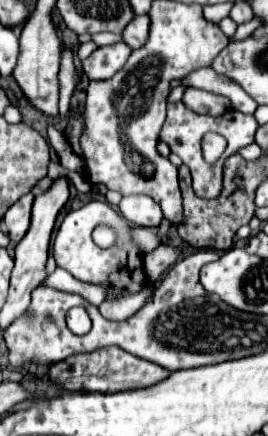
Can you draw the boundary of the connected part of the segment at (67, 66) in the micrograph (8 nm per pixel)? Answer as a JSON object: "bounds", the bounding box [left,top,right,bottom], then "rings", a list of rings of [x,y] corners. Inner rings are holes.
{"bounds":[59,49,77,115],"rings":[[[63,49],[63,59],[61,59],[61,71],[59,71],[59,85],[61,85],[61,99],[59,99],[59,115],[69,113],[69,99],[75,91],[77,85],[77,75],[75,75],[75,65],[73,65],[73,53],[69,49]]]}

